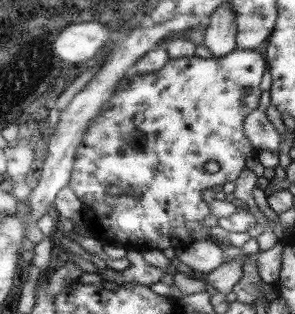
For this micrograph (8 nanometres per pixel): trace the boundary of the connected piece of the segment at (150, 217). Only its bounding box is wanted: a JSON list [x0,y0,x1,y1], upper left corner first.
[68,49,266,250]

